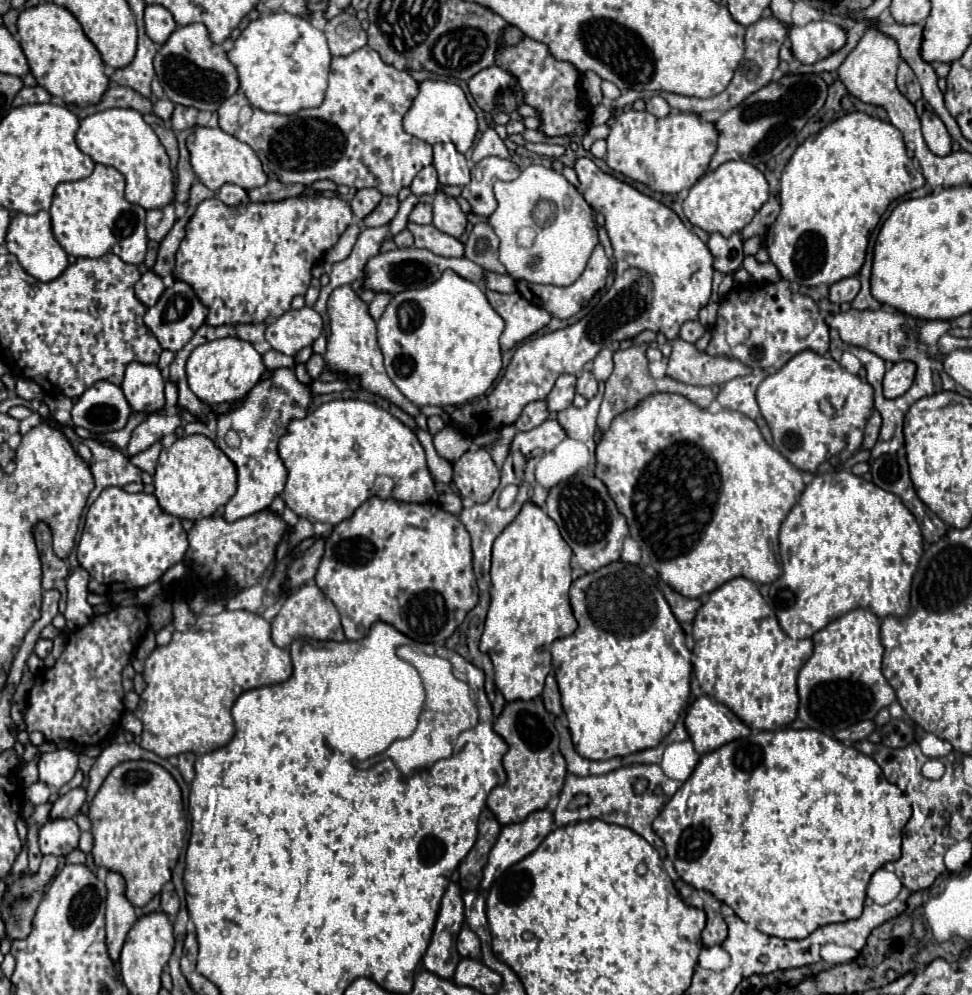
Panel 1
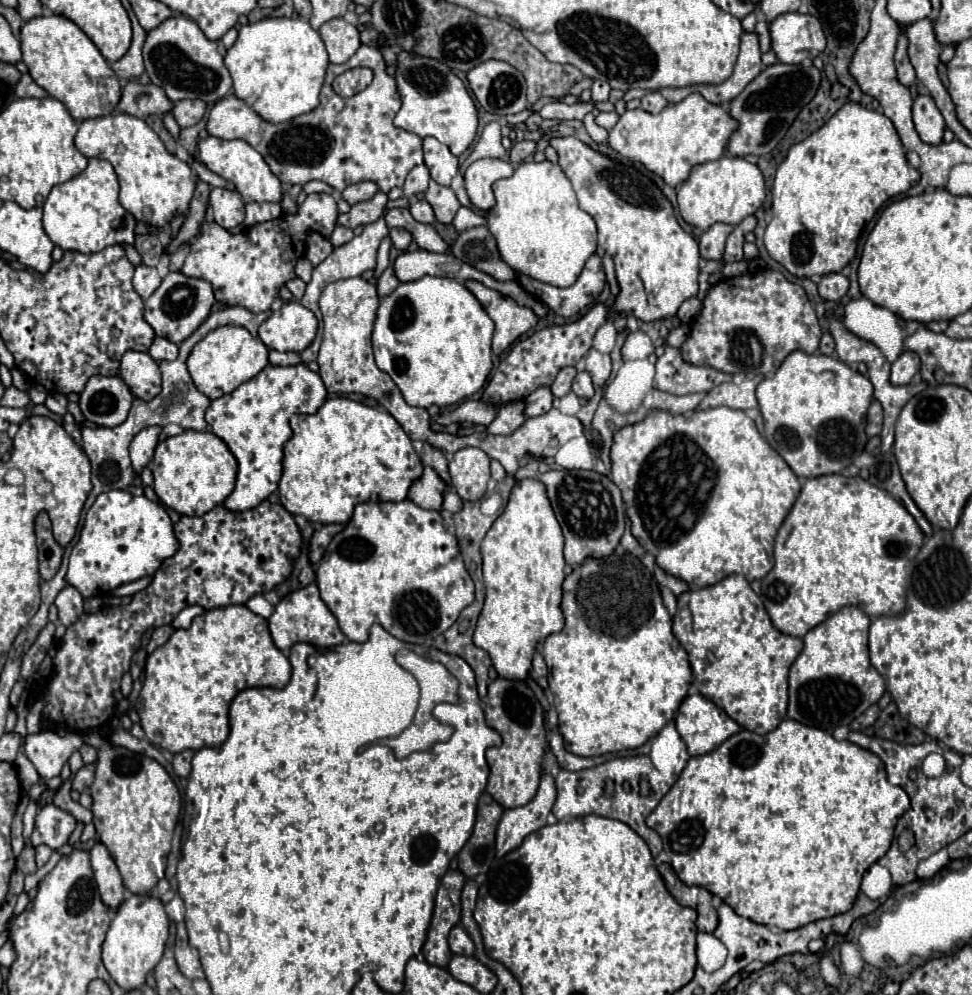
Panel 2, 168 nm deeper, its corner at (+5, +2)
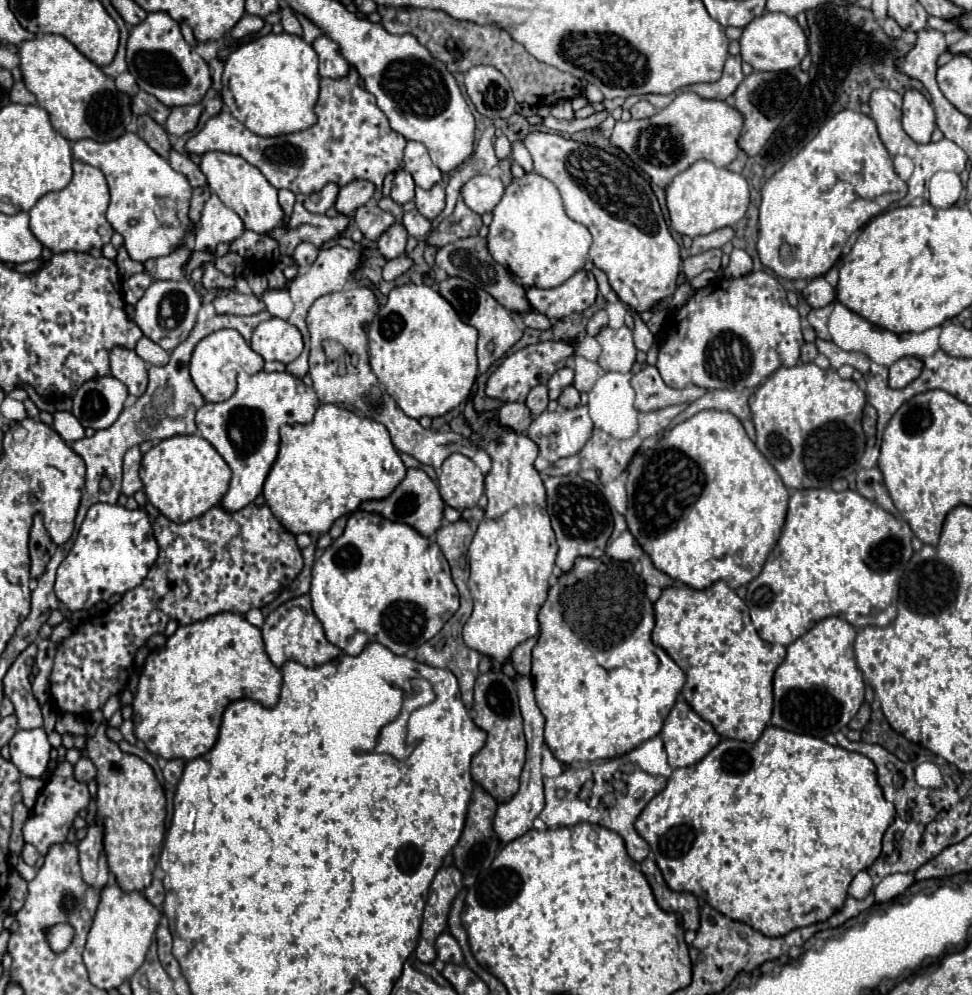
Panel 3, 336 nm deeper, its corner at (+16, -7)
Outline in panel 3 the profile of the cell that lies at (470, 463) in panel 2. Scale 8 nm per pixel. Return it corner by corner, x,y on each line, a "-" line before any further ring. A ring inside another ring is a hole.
454,453
444,461
440,471
442,475
438,475
438,485
442,483
440,495
444,503
458,511
476,507
480,495
484,493
484,475
474,461

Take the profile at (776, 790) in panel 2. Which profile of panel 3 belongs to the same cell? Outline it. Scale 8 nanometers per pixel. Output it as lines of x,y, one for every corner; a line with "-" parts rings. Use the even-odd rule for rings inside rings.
768,725
756,743
734,743
734,739
722,739
722,743
716,745
716,749
712,749
700,763
684,769
674,769
674,773
668,777
664,791
660,791
636,819
636,831
648,841
652,853
656,855
656,863
672,891
694,893
726,917
742,921
758,929
766,937
782,937
792,929
826,921
842,907
854,875
870,867
880,855
882,835
892,825
894,815
894,805
884,799
882,787
876,781
876,767
866,755
842,749
840,745
830,745
824,739
812,735
800,735

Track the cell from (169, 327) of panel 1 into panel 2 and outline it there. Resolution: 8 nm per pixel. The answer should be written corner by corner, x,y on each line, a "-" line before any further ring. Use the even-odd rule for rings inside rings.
169,272
163,278
161,286
145,300
145,320
155,330
157,336
179,344
201,326
201,322
209,316
213,304
215,304
213,288
205,280
189,278
181,272

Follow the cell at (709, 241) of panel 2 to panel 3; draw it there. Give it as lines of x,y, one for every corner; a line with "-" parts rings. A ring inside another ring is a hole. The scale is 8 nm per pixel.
722,227
722,229
716,229
708,235
702,235
702,237
694,237
694,243
690,247
690,255
698,255
702,251
708,251
708,249
714,249
714,247
722,247
724,243
728,243
730,239
734,237
734,231
732,227

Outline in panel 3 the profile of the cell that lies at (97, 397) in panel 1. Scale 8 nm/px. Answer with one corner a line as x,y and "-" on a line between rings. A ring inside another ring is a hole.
108,375
90,379
76,391
72,413
82,423
82,427
106,429
124,409
126,397
128,389
116,377

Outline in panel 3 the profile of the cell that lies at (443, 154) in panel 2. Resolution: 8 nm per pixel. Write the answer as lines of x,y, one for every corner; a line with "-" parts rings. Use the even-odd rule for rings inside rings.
408,141
404,149
404,171
408,171
422,189
430,189
434,183
442,181
440,169
430,161
426,147
418,141

